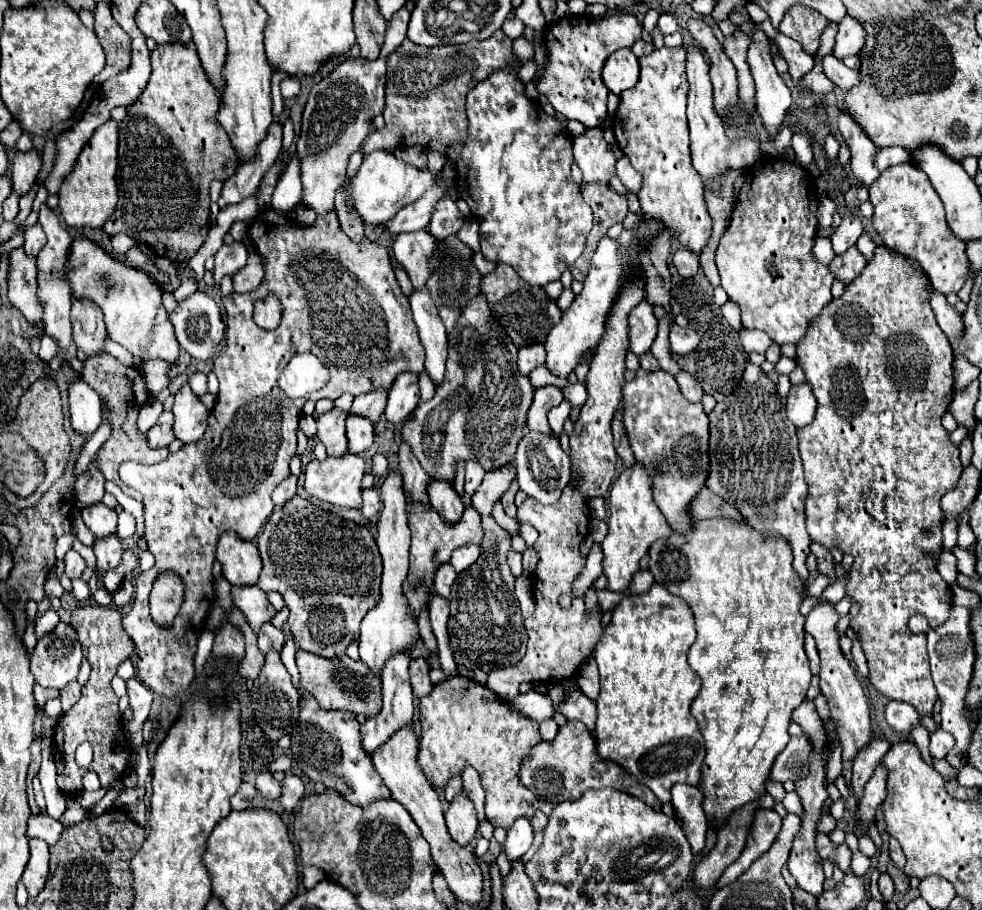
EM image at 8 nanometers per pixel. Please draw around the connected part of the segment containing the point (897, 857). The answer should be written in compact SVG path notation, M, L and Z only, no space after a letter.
M891 838L889 850L891 850L891 860L893 860L893 864L895 864L897 868L903 868L903 866L905 866L905 854L903 854L903 850L901 850L901 846L899 846L899 842L897 842L895 838Z

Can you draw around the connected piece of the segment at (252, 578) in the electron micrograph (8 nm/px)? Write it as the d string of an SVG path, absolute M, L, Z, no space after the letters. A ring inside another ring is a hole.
M223 532L223 536L219 536L215 556L223 566L223 576L231 584L257 584L261 560L253 542L239 538L235 532Z

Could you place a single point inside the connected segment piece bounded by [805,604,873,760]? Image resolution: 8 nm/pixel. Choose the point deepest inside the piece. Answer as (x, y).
(839, 685)

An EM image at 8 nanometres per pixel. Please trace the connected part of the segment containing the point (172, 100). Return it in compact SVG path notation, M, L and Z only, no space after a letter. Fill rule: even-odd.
M157 44L151 52L151 78L143 94L127 108L127 120L121 124L119 132L127 144L139 146L119 146L119 172L117 188L119 202L111 218L103 224L109 236L119 232L145 242L153 248L157 256L169 258L171 262L185 262L197 254L205 242L211 222L209 222L209 184L211 180L227 180L235 174L237 160L231 148L227 132L215 120L219 110L219 96L201 68L197 50L191 44Z

